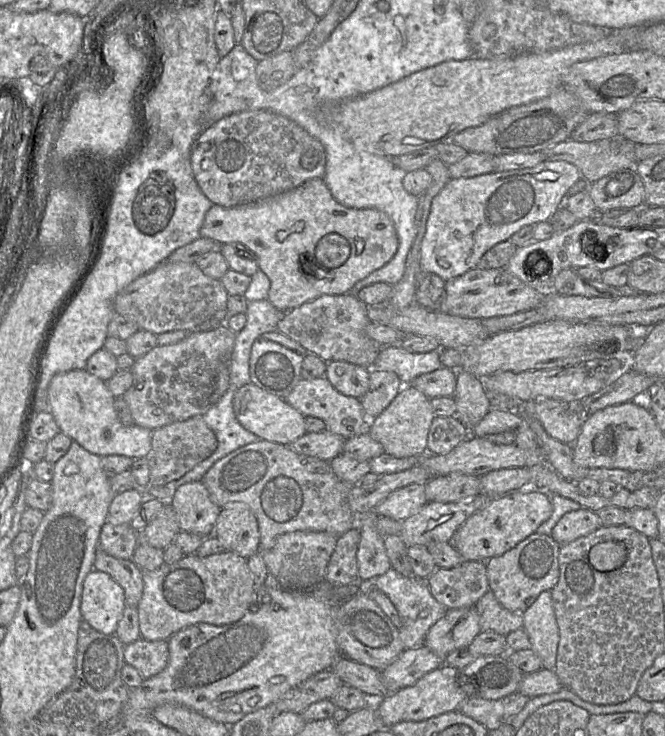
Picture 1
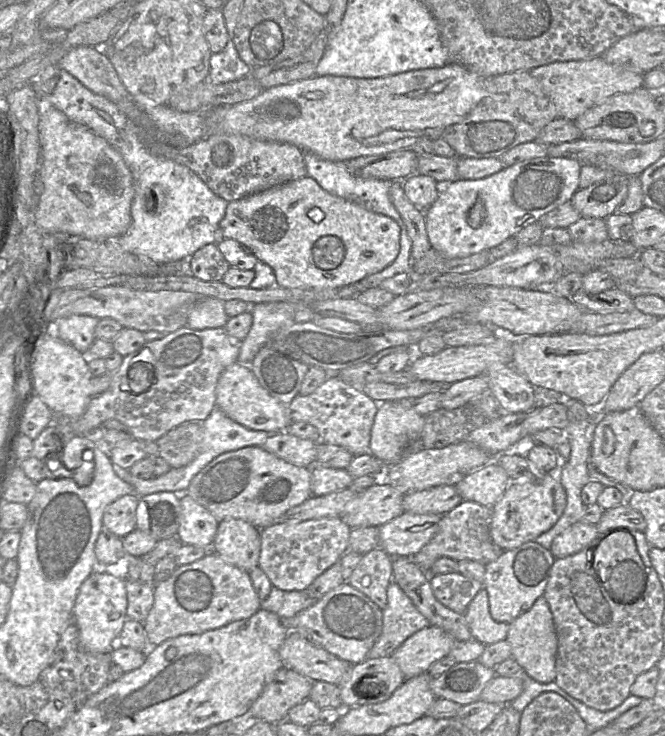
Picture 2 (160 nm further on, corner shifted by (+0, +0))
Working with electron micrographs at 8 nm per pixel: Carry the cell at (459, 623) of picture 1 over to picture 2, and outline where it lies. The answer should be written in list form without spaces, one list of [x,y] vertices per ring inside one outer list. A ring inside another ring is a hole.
[[[430,625],[405,640],[391,656],[406,679],[427,673],[430,666],[449,655],[456,640],[437,626]]]

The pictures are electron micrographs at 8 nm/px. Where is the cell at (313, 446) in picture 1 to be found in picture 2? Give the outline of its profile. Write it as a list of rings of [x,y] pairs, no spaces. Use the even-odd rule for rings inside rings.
[[[287,432],[271,434],[262,447],[295,466],[311,468],[316,464],[318,442],[302,439]]]

